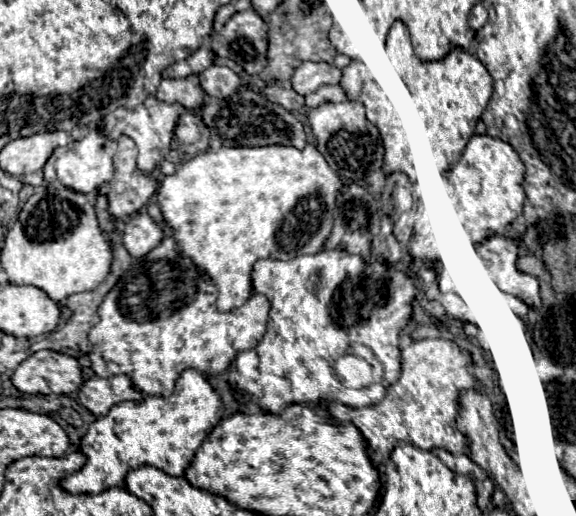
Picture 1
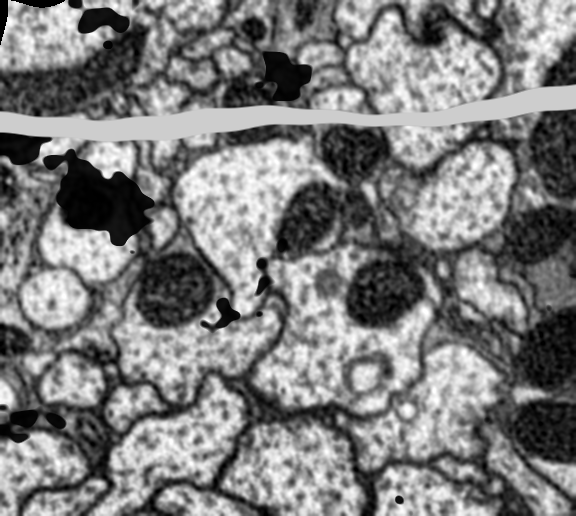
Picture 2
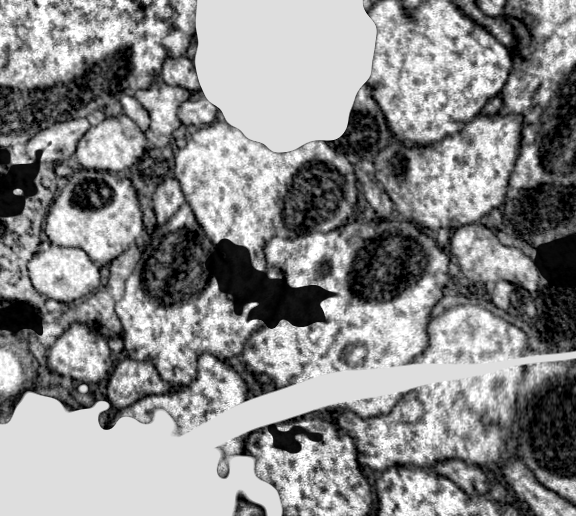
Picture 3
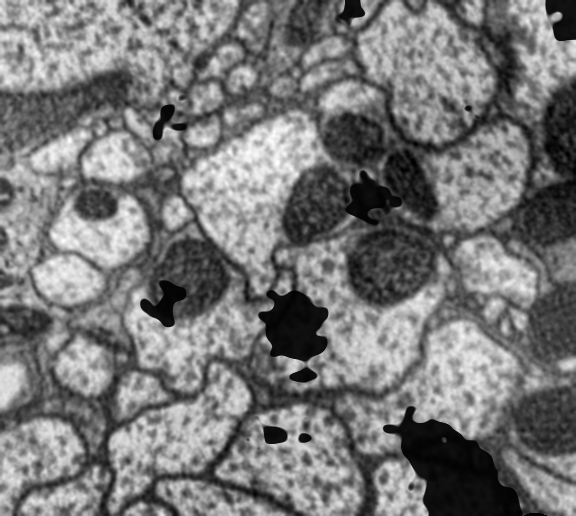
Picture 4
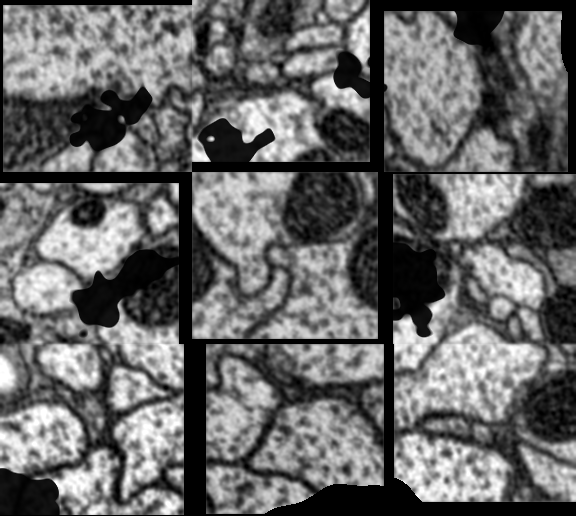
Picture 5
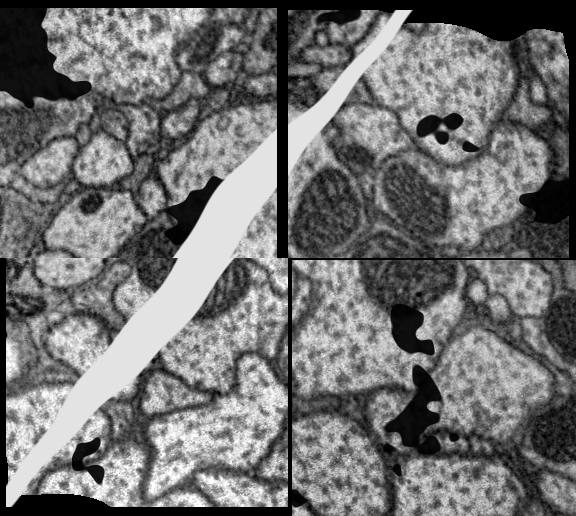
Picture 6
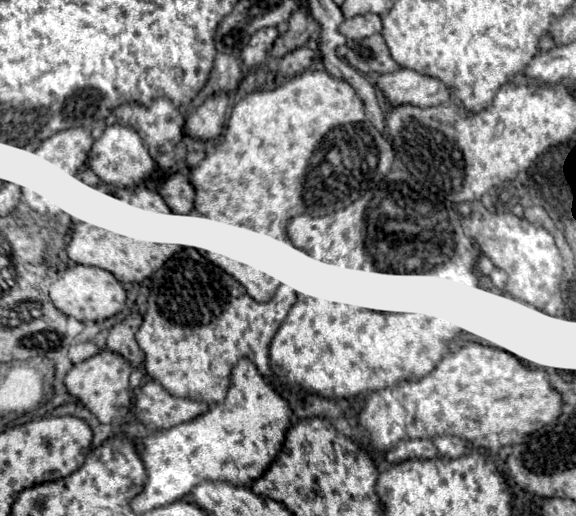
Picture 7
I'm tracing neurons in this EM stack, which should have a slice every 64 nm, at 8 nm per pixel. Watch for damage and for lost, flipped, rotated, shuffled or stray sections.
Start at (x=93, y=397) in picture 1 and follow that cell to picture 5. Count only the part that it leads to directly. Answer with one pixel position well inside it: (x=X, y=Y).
(x=127, y=386)

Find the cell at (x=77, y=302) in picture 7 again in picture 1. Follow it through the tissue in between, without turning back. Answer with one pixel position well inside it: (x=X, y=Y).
(x=23, y=313)

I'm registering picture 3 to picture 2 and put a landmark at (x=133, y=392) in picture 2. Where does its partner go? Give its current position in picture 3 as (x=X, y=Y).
(x=131, y=370)

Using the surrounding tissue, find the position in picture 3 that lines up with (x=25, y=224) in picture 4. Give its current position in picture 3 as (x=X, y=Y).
(x=28, y=214)

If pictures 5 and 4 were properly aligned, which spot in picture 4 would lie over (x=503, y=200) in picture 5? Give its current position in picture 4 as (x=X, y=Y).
(x=511, y=187)

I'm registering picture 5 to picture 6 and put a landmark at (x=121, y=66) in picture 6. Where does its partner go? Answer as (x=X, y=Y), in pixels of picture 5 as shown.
(x=147, y=69)

